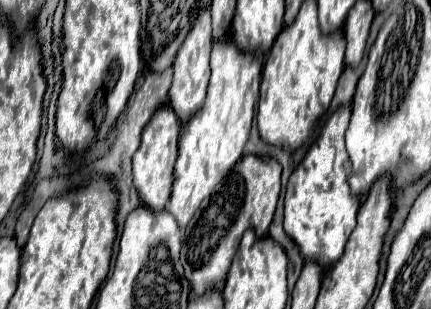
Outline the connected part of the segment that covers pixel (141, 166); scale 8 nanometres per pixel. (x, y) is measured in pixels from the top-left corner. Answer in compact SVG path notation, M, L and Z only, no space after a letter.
M161 106L155 116L149 120L149 124L143 130L141 146L133 154L133 184L141 196L141 202L153 210L161 212L171 196L171 186L173 186L173 164L177 160L177 142L179 142L179 132L181 132L181 122L175 116L171 106Z

